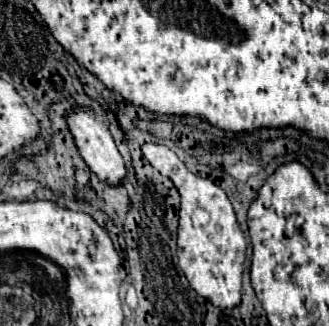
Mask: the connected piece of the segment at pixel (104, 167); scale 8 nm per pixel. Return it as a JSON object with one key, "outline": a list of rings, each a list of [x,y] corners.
{"outline":[[[75,109],[69,117],[69,129],[87,167],[107,185],[117,187],[127,175],[127,165],[117,151],[109,129],[91,109]]]}

